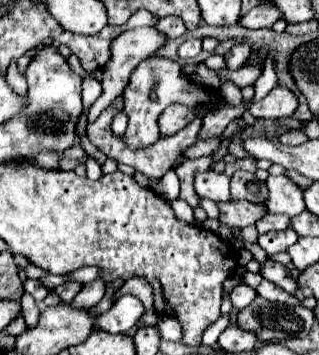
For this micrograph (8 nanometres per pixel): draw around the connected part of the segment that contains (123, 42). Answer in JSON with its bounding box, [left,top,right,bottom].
[87,27,167,123]

